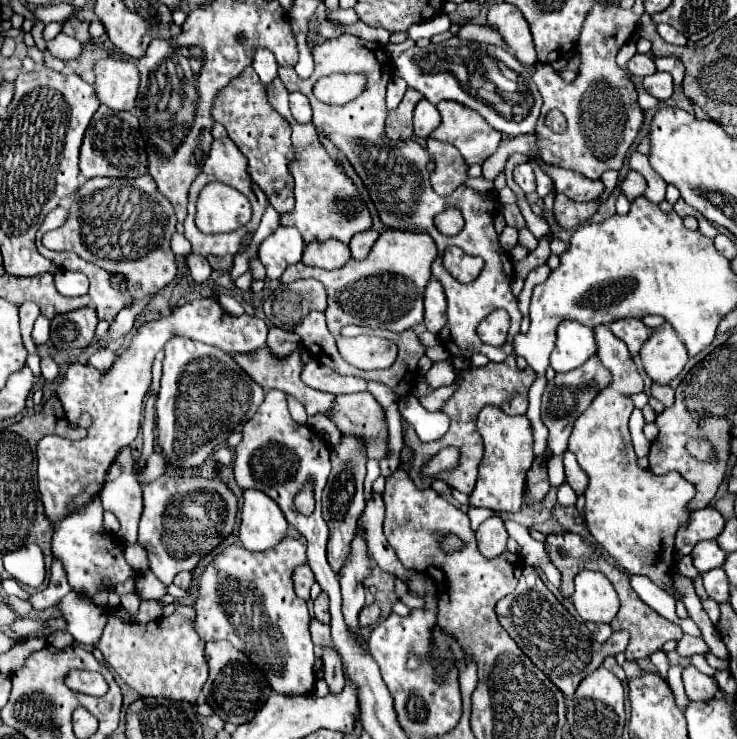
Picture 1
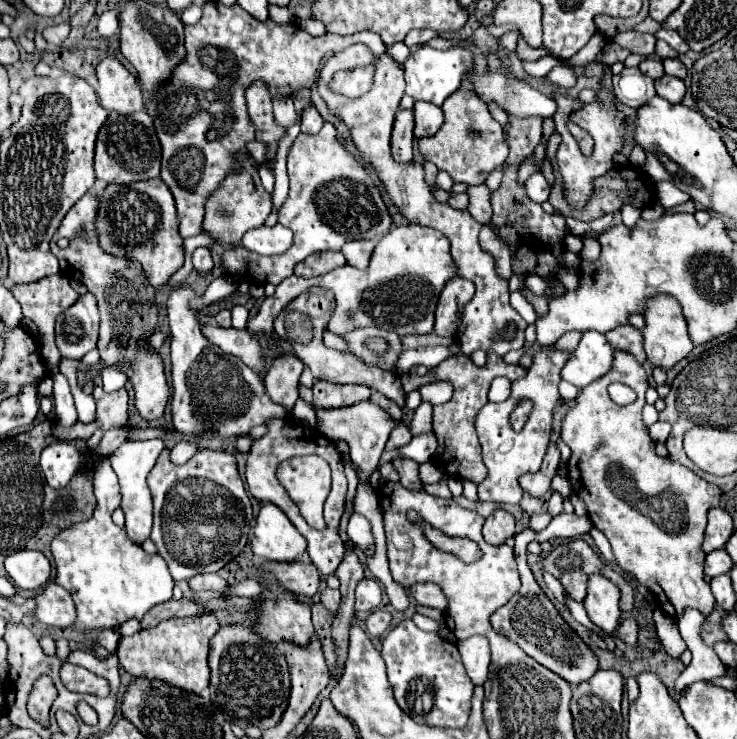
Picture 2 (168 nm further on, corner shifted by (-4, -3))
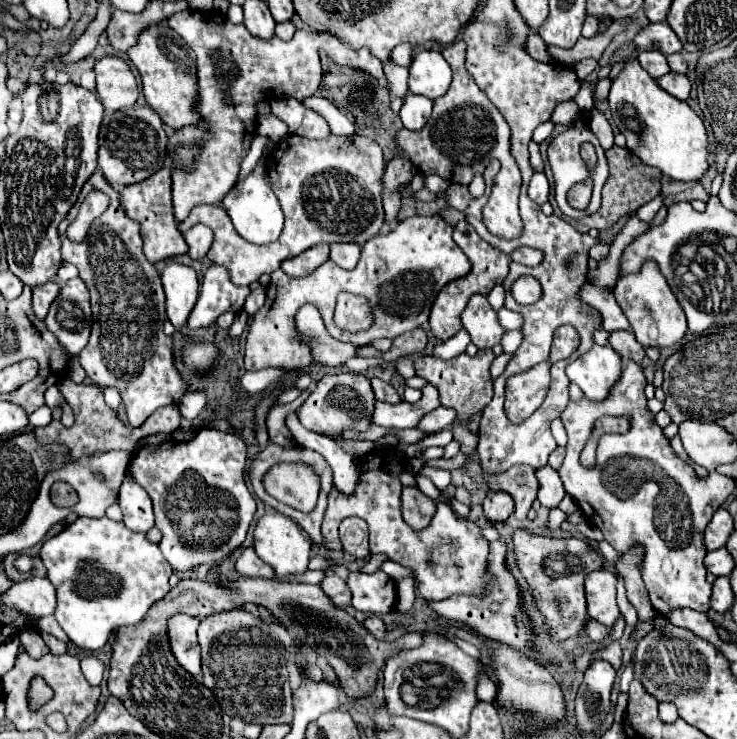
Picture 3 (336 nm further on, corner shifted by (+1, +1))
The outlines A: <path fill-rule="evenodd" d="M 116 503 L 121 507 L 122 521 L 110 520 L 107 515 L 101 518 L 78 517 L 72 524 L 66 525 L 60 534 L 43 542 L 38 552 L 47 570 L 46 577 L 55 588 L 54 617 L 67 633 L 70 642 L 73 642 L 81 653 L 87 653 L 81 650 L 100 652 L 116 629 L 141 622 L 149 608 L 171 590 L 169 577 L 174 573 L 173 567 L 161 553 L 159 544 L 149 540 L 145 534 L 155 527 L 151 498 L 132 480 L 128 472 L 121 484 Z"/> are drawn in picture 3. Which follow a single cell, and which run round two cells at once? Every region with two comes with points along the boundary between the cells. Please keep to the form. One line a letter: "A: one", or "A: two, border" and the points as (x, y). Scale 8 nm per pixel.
A: two, border (122, 521), (131, 530), (144, 533)

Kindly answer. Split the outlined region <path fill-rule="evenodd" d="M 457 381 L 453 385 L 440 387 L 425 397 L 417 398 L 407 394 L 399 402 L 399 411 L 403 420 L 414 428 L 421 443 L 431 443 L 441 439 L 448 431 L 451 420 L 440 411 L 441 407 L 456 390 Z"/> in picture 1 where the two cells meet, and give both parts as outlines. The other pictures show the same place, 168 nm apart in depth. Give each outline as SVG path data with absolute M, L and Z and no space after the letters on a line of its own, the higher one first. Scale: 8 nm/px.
M457 381L453 385L440 387L436 391L431 391L430 394L425 395L425 397L419 398L419 403L426 411L436 412L441 409L446 400L451 397L456 390Z
M410 394L401 398L399 411L403 420L406 420L409 426L414 428L421 443L431 443L441 439L451 424L448 415L440 410L436 412L426 411L419 403L419 398L410 396Z

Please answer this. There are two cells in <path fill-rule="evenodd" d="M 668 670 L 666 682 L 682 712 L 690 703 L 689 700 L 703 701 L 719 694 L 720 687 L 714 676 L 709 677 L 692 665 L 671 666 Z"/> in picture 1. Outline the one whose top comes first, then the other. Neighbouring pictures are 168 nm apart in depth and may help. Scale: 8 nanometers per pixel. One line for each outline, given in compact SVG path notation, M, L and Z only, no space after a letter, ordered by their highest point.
M681 665L671 666L670 669L668 669L668 675L666 682L668 683L668 686L671 688L671 691L674 695L674 698L676 701L676 704L678 705L678 708L684 712L684 709L686 709L689 699L688 695L686 695L686 690L684 690L684 681L682 680L682 673L683 669L685 667Z
M688 665L683 669L682 680L689 700L703 701L712 699L712 697L719 694L720 687L714 676L709 677L692 665Z

